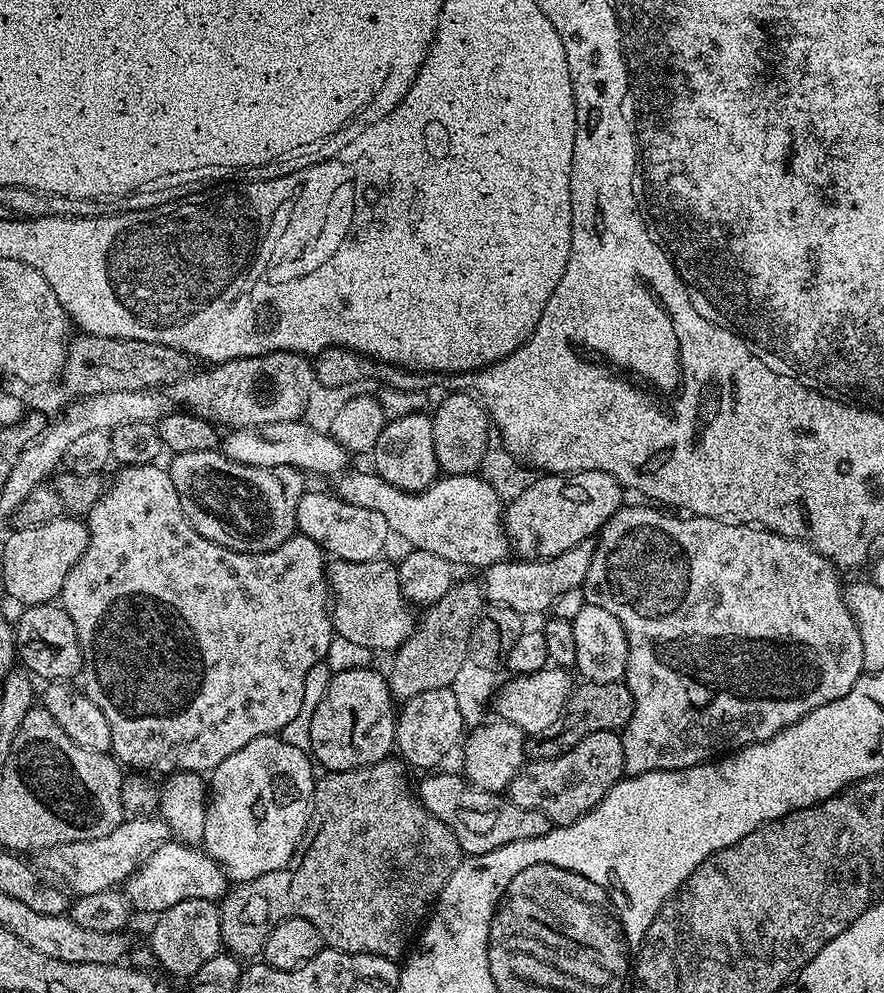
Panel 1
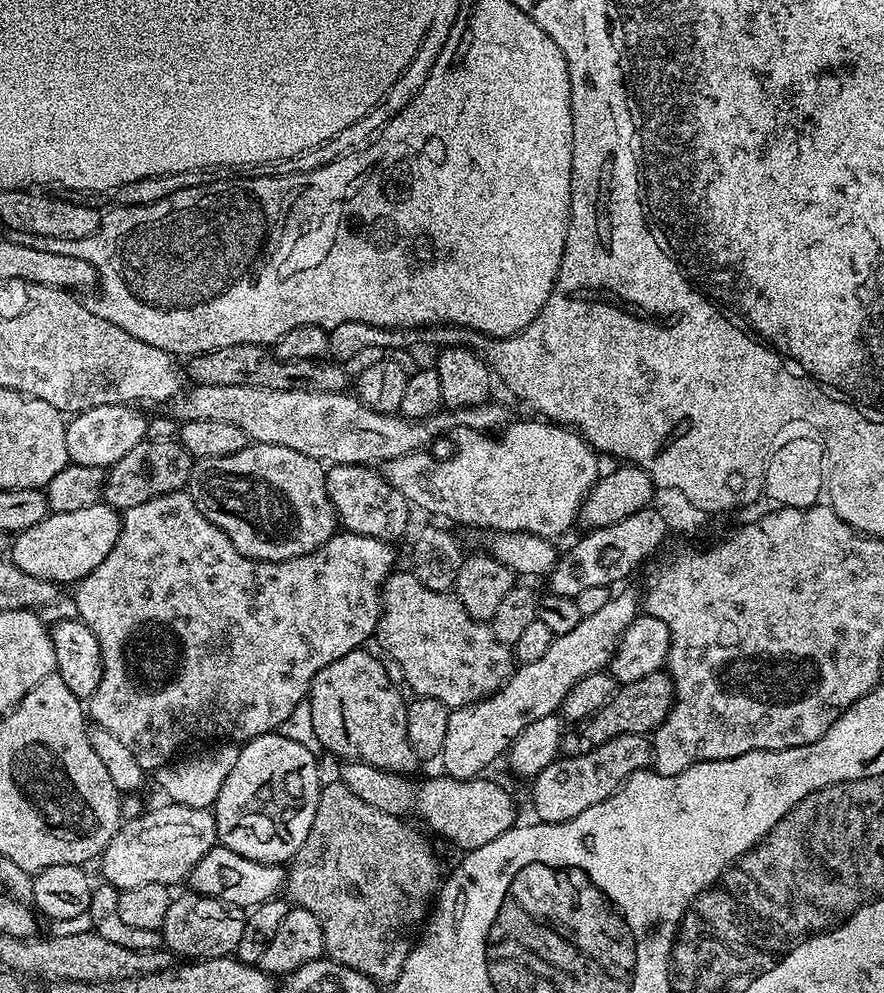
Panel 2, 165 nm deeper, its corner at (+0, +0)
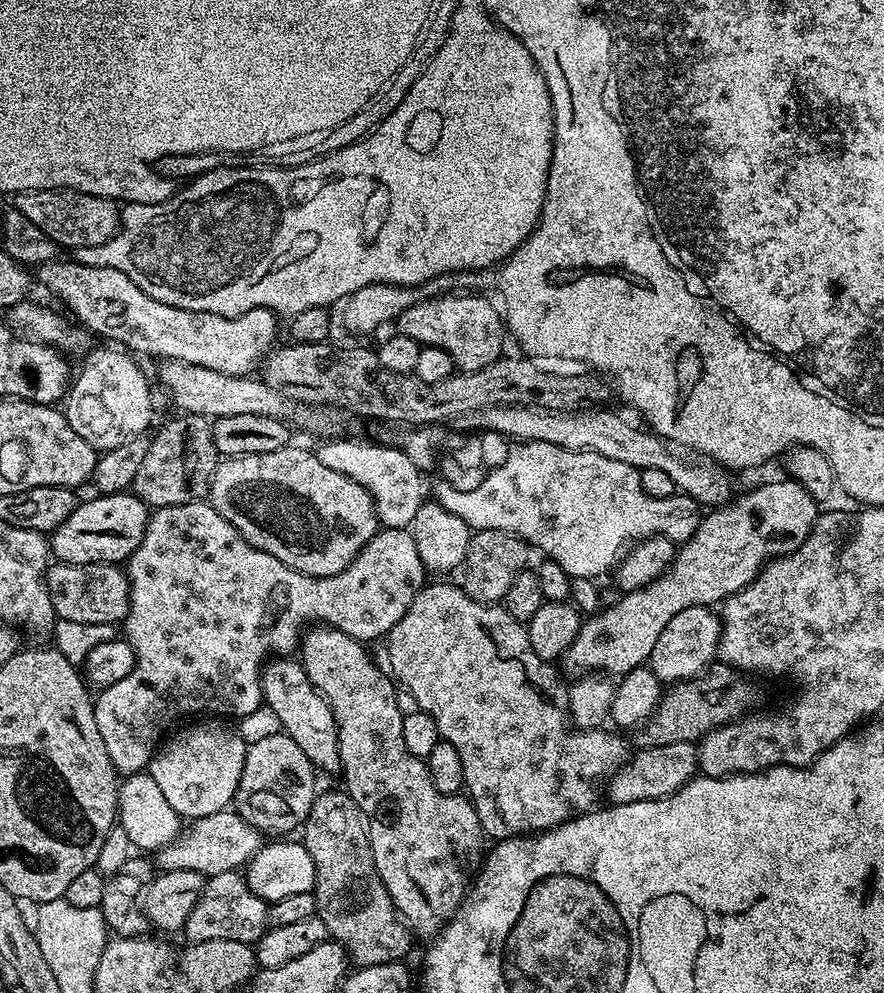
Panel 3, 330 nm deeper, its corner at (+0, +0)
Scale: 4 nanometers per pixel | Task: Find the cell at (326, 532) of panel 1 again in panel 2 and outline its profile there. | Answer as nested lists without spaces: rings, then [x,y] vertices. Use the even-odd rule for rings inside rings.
[[[334,464],[325,471],[326,494],[336,511],[337,521],[343,531],[362,534],[389,542],[396,539],[408,528],[408,500],[390,486],[383,471],[367,464]]]

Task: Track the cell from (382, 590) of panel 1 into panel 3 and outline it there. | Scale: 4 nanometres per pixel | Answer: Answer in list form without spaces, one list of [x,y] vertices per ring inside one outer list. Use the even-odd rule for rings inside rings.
[[[425,583],[424,587],[420,589],[420,593],[414,598],[414,602],[410,602],[406,614],[402,614],[402,618],[388,633],[386,643],[388,643],[389,664],[387,667],[390,669],[391,675],[398,681],[399,687],[403,691],[404,688],[408,691],[405,693],[416,703],[419,711],[430,714],[430,718],[434,718],[441,741],[454,746],[454,750],[458,750],[458,758],[462,758],[463,791],[466,793],[467,799],[471,800],[473,806],[476,807],[485,837],[491,838],[493,841],[499,842],[509,840],[511,836],[527,836],[547,832],[549,828],[556,828],[559,824],[565,824],[568,820],[589,811],[597,803],[597,801],[595,802],[596,791],[599,788],[601,791],[602,781],[611,776],[616,769],[621,768],[630,755],[629,741],[625,737],[624,741],[622,737],[615,736],[615,734],[620,735],[615,731],[612,733],[608,732],[609,730],[574,730],[568,711],[569,685],[564,684],[565,677],[562,675],[561,669],[553,666],[547,660],[538,658],[538,654],[534,654],[534,646],[530,646],[527,627],[521,621],[515,620],[500,604],[474,602],[474,598],[465,594],[463,587],[456,585],[455,588],[452,584]]]

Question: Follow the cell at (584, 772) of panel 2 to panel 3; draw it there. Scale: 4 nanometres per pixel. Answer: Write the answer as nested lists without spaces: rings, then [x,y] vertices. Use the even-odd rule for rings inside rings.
[[[674,742],[674,746],[658,746],[633,751],[621,768],[606,780],[609,801],[612,804],[629,804],[661,800],[686,786],[698,772],[698,748],[695,743]]]

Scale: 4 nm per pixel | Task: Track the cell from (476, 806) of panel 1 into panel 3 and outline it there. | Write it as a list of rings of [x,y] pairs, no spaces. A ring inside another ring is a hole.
[[[292,658],[269,659],[261,671],[260,685],[264,691],[264,704],[278,716],[283,735],[296,743],[298,750],[306,754],[313,768],[321,773],[339,773],[340,747],[334,714],[320,695],[320,689],[310,682],[310,678],[304,672],[304,665]]]

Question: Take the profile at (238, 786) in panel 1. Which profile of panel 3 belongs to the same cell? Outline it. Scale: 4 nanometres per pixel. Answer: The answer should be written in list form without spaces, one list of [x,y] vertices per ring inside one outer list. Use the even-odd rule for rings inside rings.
[[[279,734],[270,736],[260,742],[247,745],[245,754],[245,766],[242,768],[241,780],[238,782],[234,799],[234,811],[250,826],[254,826],[257,832],[267,834],[292,834],[292,832],[303,825],[308,816],[308,811],[312,809],[312,801],[318,795],[316,788],[317,769],[313,768],[312,763],[298,750],[298,746],[288,736]]]

